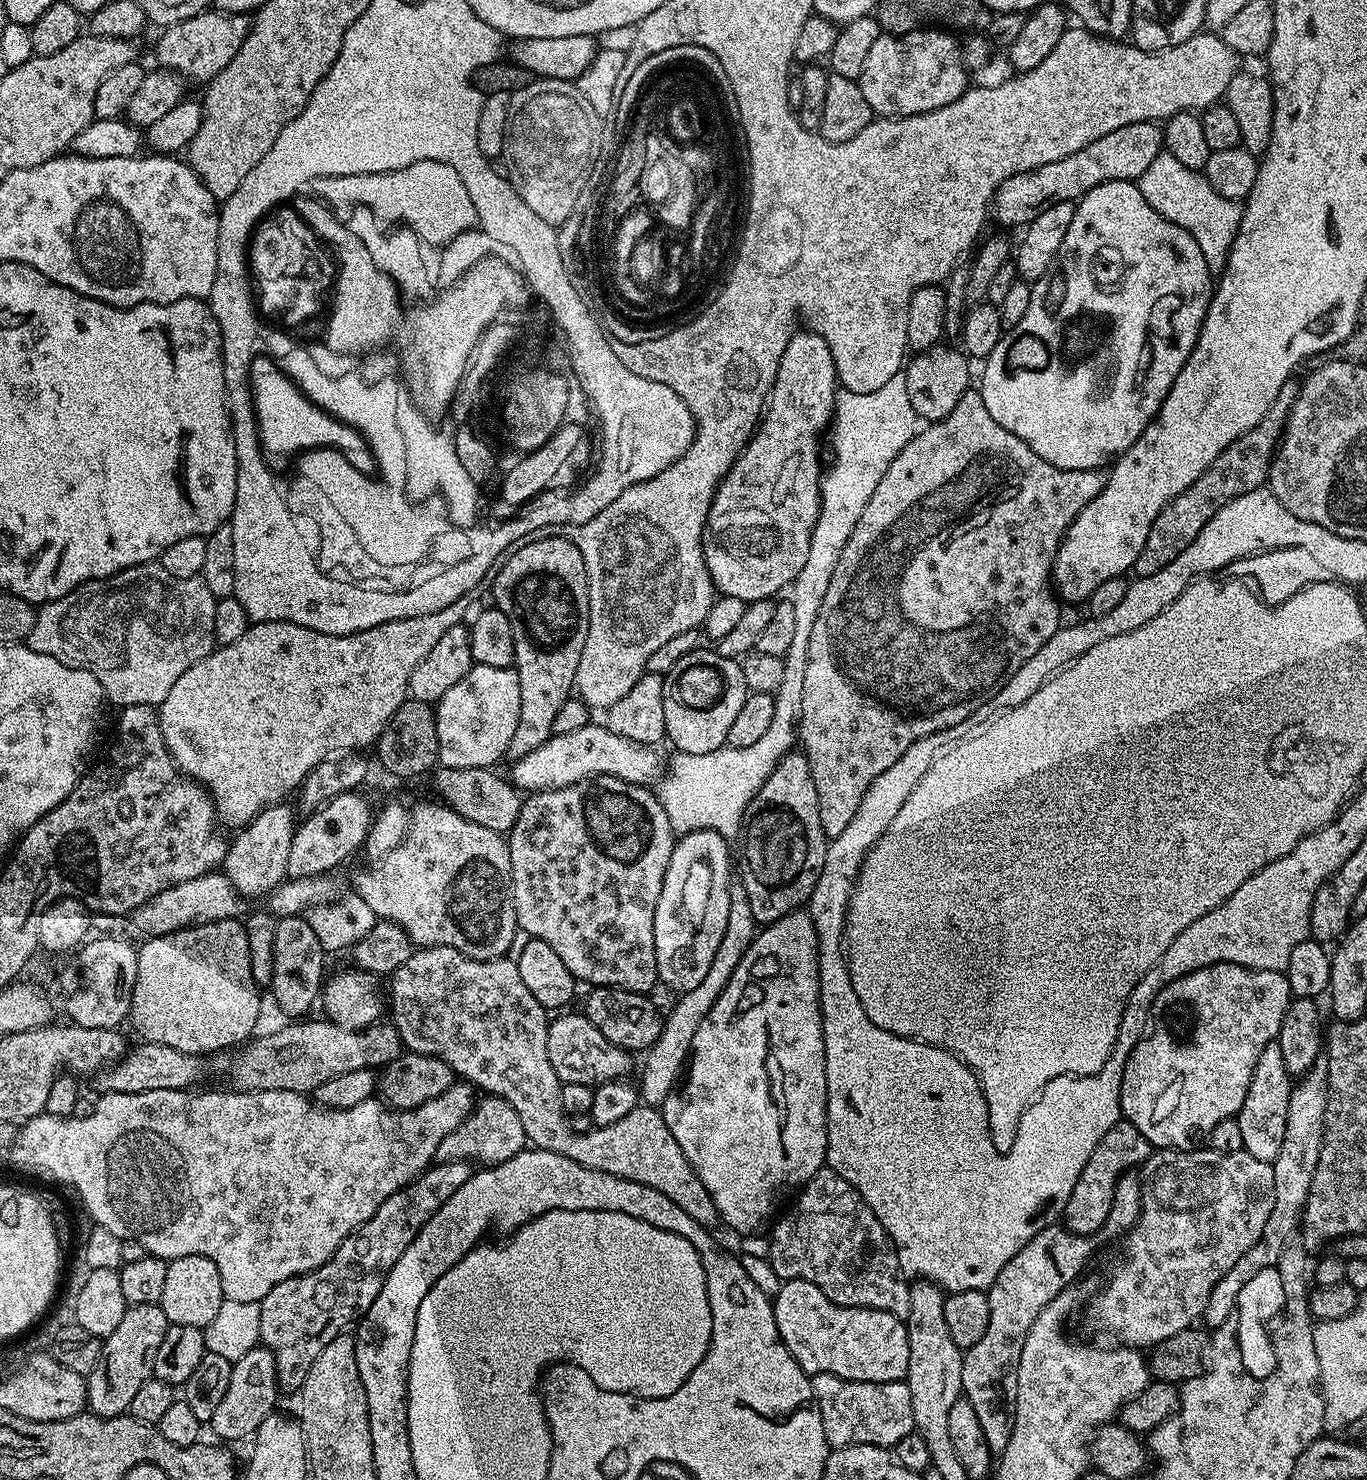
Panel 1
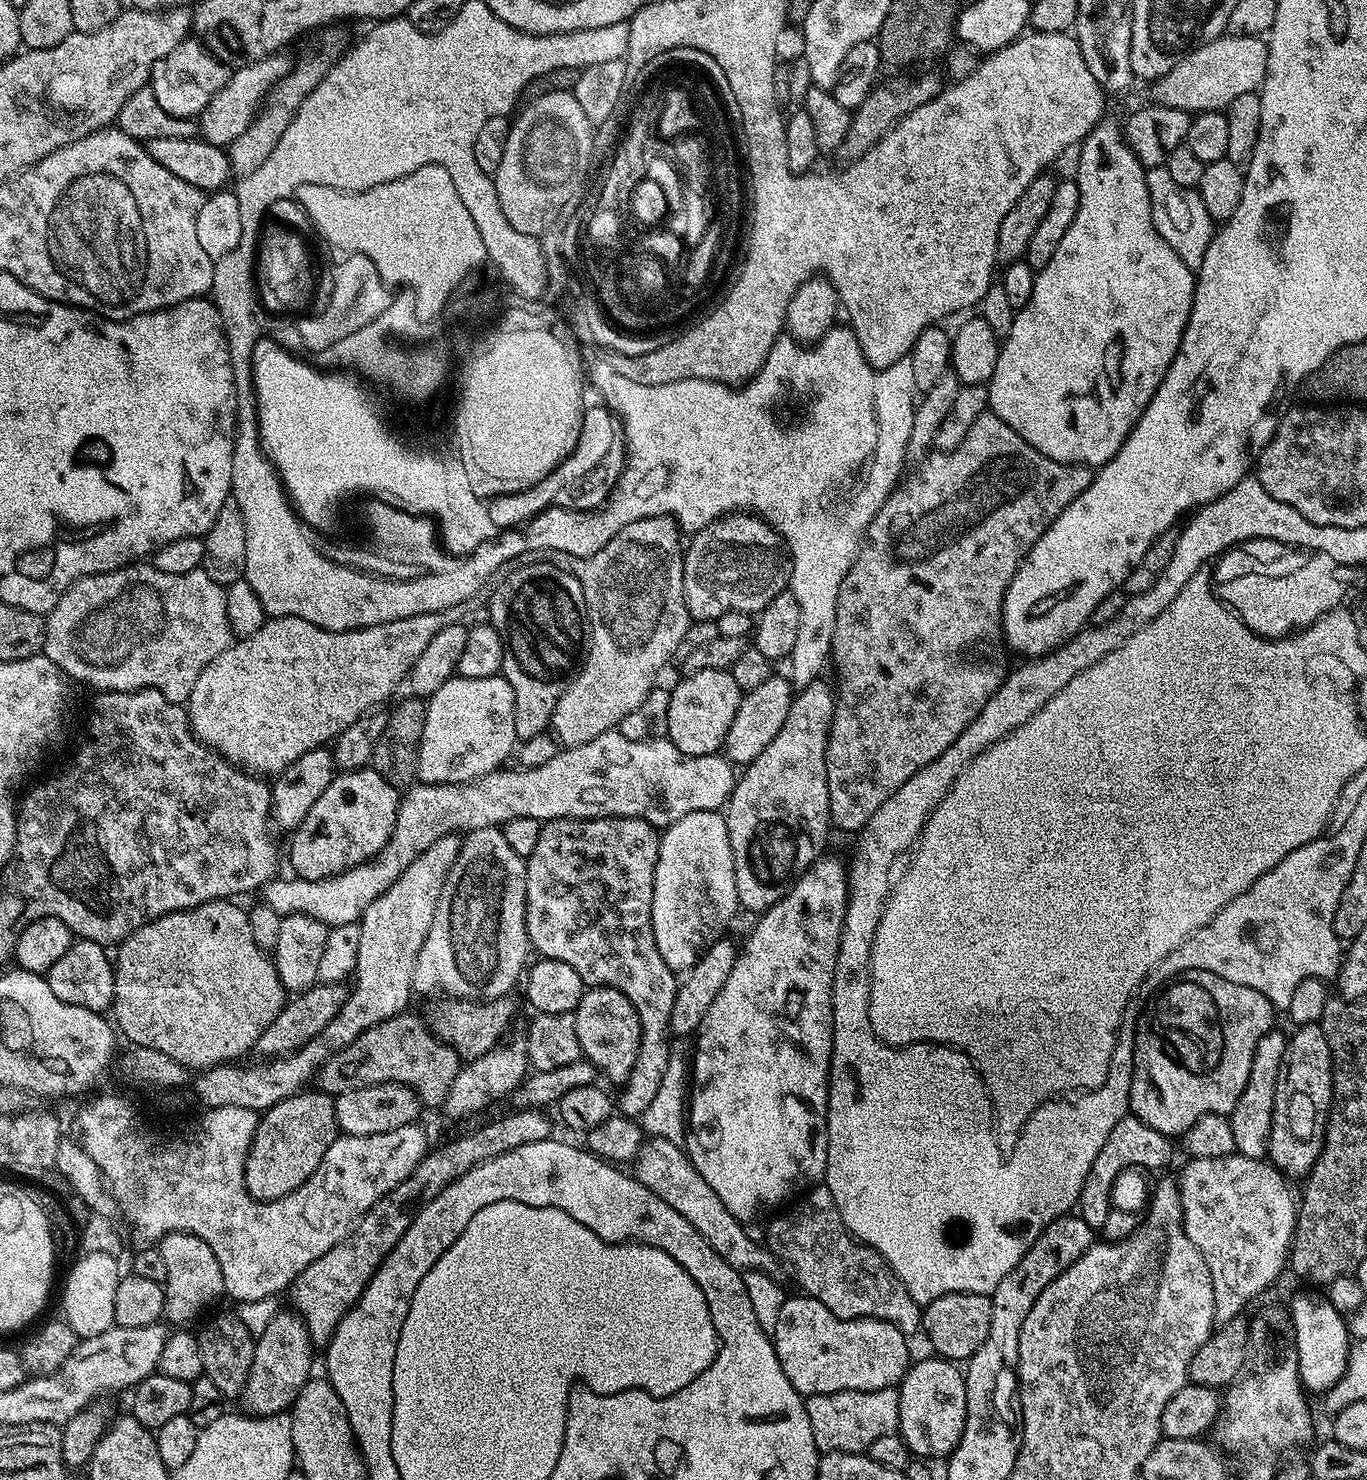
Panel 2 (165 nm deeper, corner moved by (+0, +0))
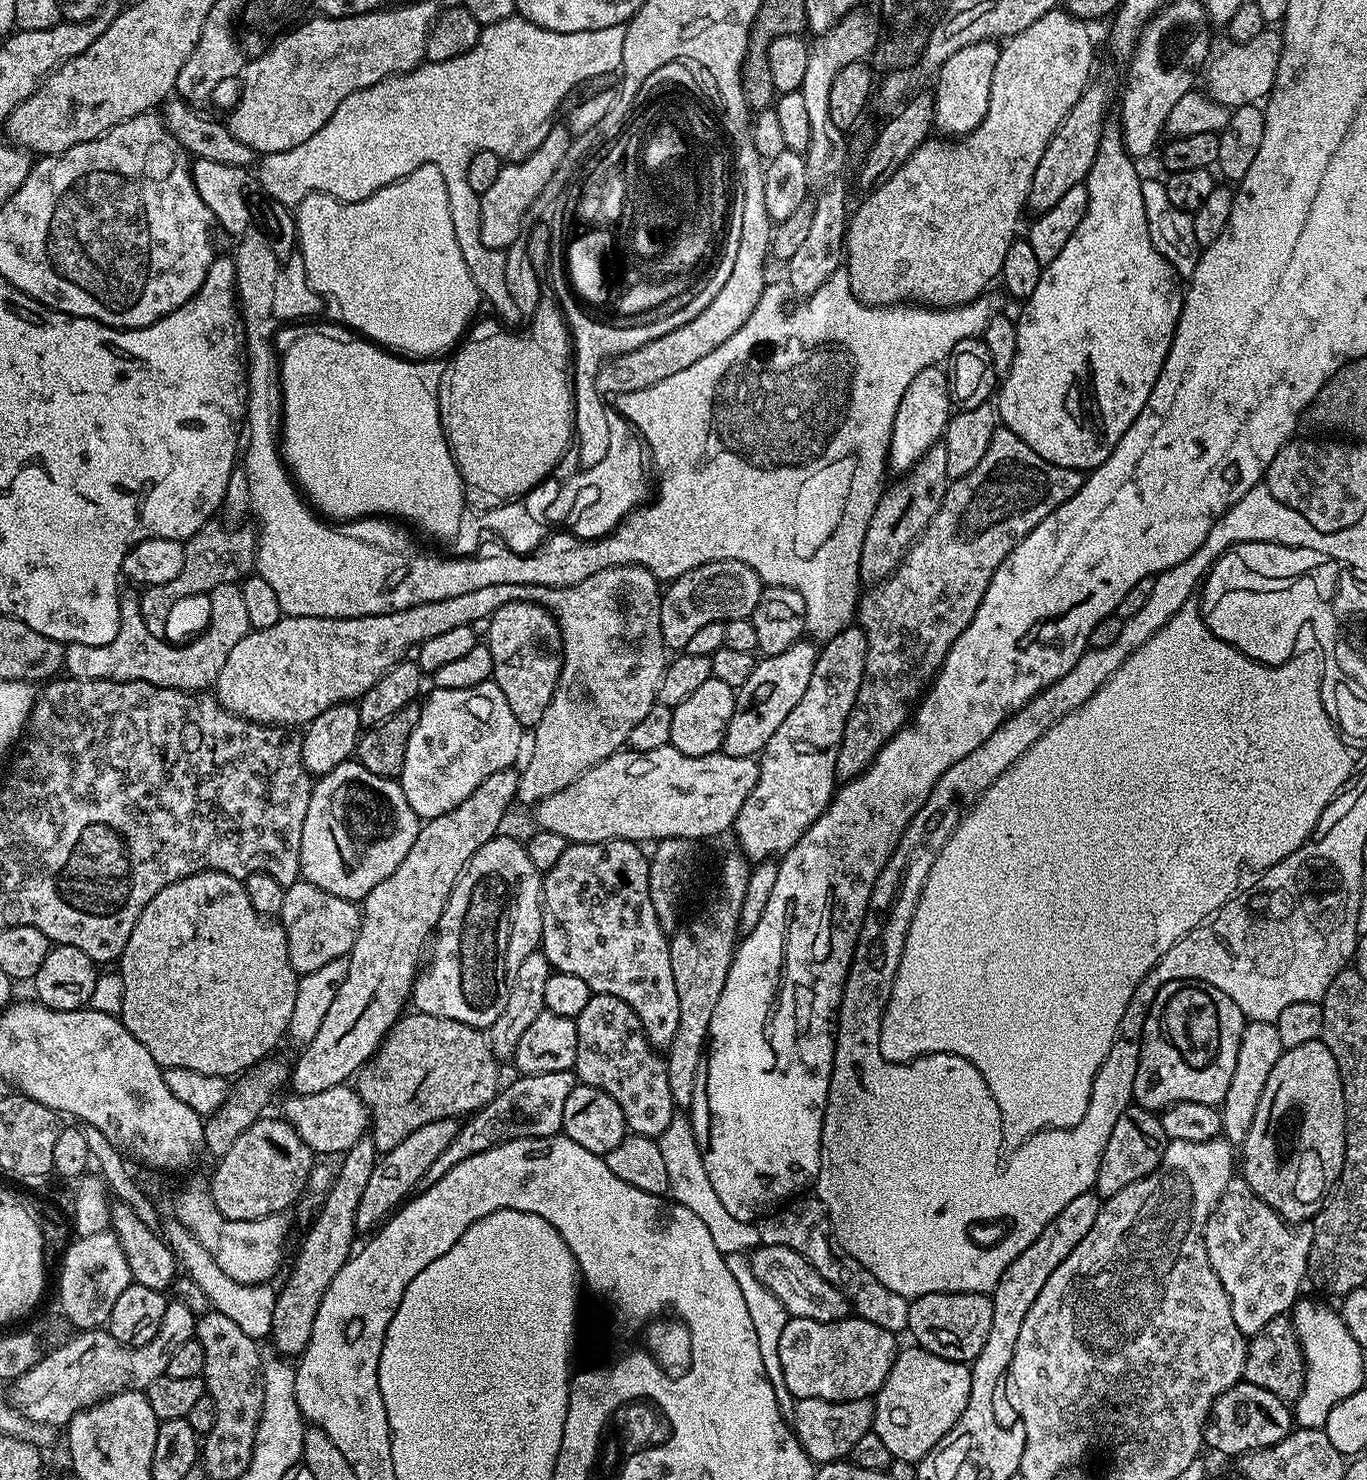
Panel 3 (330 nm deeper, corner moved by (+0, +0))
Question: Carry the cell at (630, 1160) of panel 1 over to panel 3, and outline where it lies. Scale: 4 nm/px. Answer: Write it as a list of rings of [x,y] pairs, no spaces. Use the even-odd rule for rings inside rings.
[[[765,1244],[753,1251],[750,1256],[752,1262],[752,1273],[778,1302],[787,1310],[789,1317],[810,1318],[818,1322],[830,1322],[831,1320],[846,1320],[850,1316],[850,1305],[848,1297],[841,1288],[836,1288],[802,1254],[790,1250],[790,1246],[774,1246]]]

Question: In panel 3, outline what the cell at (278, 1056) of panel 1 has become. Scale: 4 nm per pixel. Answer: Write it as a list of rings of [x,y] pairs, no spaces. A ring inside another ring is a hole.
[[[415,1010],[401,1015],[376,1049],[376,1055],[354,1077],[355,1090],[370,1113],[370,1135],[377,1153],[394,1150],[402,1138],[414,1134],[414,1130],[428,1122],[464,1118],[486,1106],[502,1087],[499,1067],[501,1065],[488,1045],[488,1037],[481,1029]]]

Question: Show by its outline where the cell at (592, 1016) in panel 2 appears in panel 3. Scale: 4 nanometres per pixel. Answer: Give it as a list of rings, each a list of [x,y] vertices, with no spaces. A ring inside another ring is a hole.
[[[593,994],[575,1018],[578,1030],[578,1058],[575,1074],[581,1084],[589,1084],[614,1098],[633,1136],[659,1138],[670,1126],[674,1105],[668,1081],[667,1059],[650,1046],[638,1022],[638,1014],[610,994]]]

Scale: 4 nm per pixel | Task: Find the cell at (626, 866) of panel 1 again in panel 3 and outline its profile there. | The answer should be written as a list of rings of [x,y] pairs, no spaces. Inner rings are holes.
[[[607,840],[597,844],[569,843],[566,854],[562,854],[562,858],[558,858],[558,862],[554,862],[552,869],[543,873],[542,876],[544,913],[542,914],[540,942],[542,951],[555,971],[575,974],[576,977],[582,978],[582,982],[586,982],[586,986],[590,986],[593,993],[610,994],[614,998],[622,998],[622,1002],[626,1002],[626,1006],[630,1006],[630,1010],[638,1014],[638,1022],[642,1022],[642,1030],[650,1046],[657,1050],[667,1050],[670,1042],[674,1042],[674,1033],[678,1030],[678,990],[674,990],[674,969],[670,967],[669,937],[654,914],[654,902],[650,902],[649,857],[640,848],[643,847],[634,840]]]

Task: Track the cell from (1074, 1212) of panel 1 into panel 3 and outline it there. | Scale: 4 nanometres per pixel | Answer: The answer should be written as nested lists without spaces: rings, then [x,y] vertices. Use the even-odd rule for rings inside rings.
[[[1129,1106],[1122,1110],[1118,1123],[1110,1133],[1110,1142],[1106,1142],[1106,1150],[1102,1150],[1102,1162],[1098,1166],[1094,1191],[1097,1196],[1107,1198],[1118,1194],[1118,1190],[1126,1190],[1134,1182],[1148,1176],[1162,1162],[1164,1149],[1170,1141],[1162,1130],[1162,1122],[1155,1111],[1139,1106]]]

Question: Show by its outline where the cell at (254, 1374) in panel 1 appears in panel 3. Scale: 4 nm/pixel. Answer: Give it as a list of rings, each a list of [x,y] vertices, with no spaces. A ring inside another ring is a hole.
[[[365,1134],[358,1142],[354,1142],[354,1146],[350,1146],[348,1152],[343,1153],[341,1160],[344,1161],[340,1169],[335,1169],[332,1184],[323,1193],[324,1205],[300,1246],[300,1254],[292,1266],[292,1277],[285,1282],[284,1289],[281,1287],[277,1291],[274,1302],[274,1326],[270,1344],[282,1357],[296,1358],[304,1351],[310,1342],[310,1333],[314,1331],[314,1314],[318,1314],[318,1306],[322,1306],[322,1294],[326,1294],[326,1286],[330,1286],[334,1274],[342,1270],[354,1251],[358,1240],[358,1201],[362,1199],[362,1189],[370,1174],[374,1174],[377,1159],[376,1144],[371,1135]]]

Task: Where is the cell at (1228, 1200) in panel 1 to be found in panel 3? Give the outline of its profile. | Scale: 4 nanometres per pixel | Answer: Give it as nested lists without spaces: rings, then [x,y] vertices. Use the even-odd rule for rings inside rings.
[[[1234,1178],[1226,1186],[1222,1198],[1212,1207],[1204,1237],[1210,1266],[1214,1266],[1214,1274],[1218,1274],[1230,1298],[1230,1310],[1234,1310],[1234,1326],[1242,1330],[1245,1338],[1256,1336],[1271,1320],[1285,1315],[1296,1304],[1301,1295],[1300,1287],[1306,1284],[1308,1275],[1308,1259],[1312,1245],[1311,1227],[1290,1226],[1273,1208],[1266,1206],[1266,1202],[1262,1202],[1262,1198],[1254,1194],[1254,1190],[1250,1190],[1243,1178]]]

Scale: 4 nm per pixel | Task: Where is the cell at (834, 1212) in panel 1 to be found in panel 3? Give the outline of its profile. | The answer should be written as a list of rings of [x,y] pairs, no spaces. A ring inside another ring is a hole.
[[[796,1198],[777,1207],[756,1224],[761,1245],[790,1246],[790,1250],[802,1254],[802,1258],[806,1258],[806,1262],[810,1262],[810,1266],[814,1266],[814,1270],[818,1270],[818,1274],[826,1278],[826,1282],[844,1291],[851,1311],[859,1319],[874,1322],[882,1326],[882,1330],[903,1333],[908,1327],[909,1297],[894,1294],[894,1290],[886,1290],[886,1286],[882,1286],[882,1282],[878,1282],[878,1278],[870,1274],[870,1270],[837,1251],[830,1235],[828,1211],[825,1210],[824,1203],[818,1198],[800,1199],[804,1198]]]

